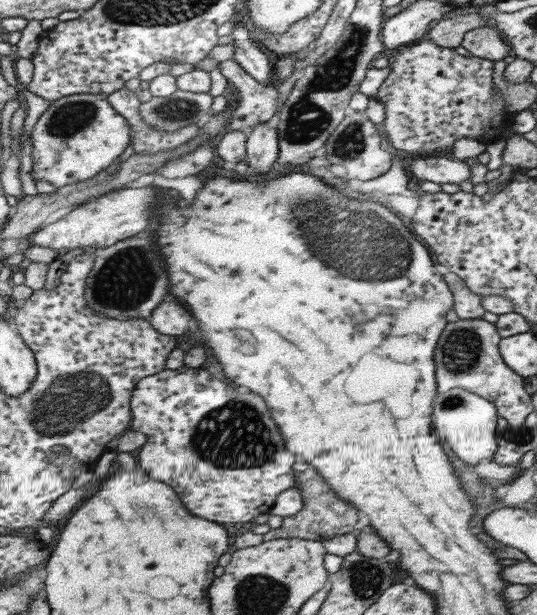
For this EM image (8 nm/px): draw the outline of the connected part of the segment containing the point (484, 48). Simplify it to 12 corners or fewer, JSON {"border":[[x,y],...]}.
{"border":[[492,25],[465,32],[467,55],[503,60],[510,46]]}

